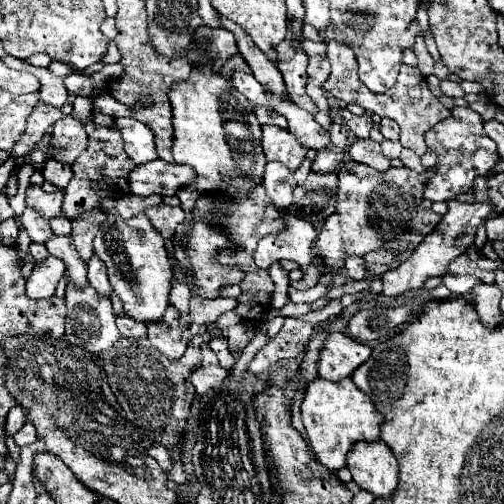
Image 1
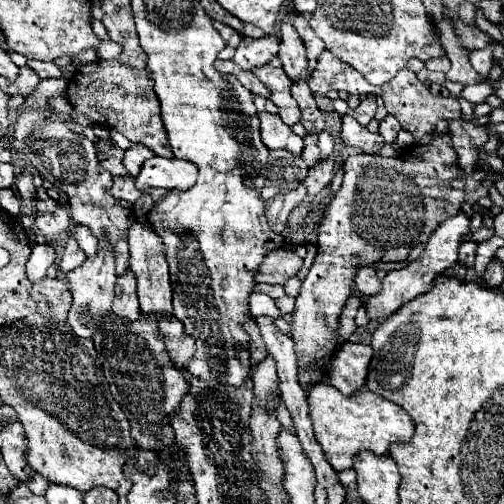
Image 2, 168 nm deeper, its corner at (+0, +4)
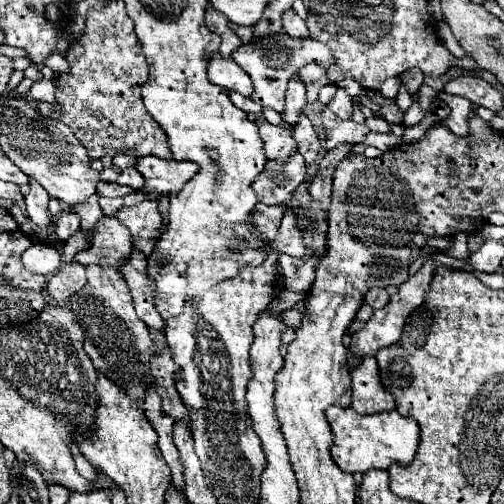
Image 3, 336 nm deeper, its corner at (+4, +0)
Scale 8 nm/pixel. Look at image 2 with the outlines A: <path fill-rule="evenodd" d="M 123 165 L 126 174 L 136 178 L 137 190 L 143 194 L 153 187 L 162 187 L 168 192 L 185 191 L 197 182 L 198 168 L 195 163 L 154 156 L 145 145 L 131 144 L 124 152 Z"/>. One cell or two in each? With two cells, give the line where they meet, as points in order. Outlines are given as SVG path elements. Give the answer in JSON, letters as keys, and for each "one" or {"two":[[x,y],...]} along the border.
{"A":{"two":[[153,156],[150,156],[142,164],[136,177]]}}

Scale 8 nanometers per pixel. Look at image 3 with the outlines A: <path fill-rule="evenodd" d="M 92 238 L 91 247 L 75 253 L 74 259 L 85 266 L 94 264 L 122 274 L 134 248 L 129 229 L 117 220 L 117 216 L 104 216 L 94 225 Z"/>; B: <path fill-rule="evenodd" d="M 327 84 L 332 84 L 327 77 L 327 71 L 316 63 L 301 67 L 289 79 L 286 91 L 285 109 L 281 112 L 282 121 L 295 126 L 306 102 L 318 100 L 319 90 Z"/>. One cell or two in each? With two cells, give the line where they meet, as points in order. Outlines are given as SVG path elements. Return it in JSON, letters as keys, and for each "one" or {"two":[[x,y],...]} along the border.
{"A":"one","B":{"two":[[298,73],[298,77],[304,84],[306,101]]}}

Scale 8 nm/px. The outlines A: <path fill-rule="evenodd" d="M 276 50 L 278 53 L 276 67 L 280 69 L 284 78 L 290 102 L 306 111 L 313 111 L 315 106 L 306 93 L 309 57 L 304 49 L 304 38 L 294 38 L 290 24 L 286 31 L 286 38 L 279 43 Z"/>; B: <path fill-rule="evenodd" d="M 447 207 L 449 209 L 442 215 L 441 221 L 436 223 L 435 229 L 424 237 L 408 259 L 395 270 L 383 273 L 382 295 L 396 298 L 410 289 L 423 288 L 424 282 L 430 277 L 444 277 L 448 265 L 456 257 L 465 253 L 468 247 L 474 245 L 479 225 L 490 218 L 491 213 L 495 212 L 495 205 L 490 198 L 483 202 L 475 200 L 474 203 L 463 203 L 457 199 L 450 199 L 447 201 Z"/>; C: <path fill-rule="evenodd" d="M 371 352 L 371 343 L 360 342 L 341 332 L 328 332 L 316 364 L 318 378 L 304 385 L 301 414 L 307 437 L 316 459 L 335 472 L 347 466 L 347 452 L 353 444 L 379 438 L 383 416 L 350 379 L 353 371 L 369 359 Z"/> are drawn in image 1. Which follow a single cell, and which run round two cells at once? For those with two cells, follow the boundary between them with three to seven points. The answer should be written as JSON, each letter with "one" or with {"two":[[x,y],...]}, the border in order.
{"A":"one","B":"one","C":{"two":[[318,376],[328,380],[349,377]]}}

